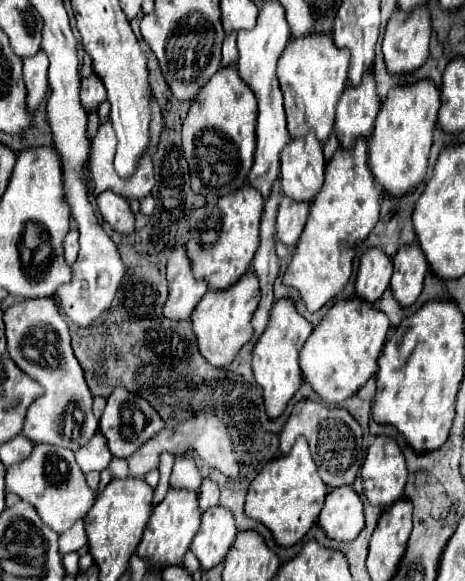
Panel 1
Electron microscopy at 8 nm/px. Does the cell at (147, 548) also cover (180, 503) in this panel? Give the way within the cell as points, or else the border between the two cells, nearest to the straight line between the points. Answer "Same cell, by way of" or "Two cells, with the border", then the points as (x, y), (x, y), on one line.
Same cell, by way of (153, 542), (172, 528)

